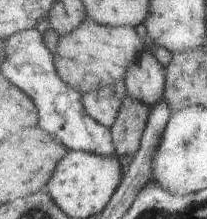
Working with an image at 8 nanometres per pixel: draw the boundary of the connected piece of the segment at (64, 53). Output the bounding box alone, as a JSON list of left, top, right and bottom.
[54,16,146,93]

